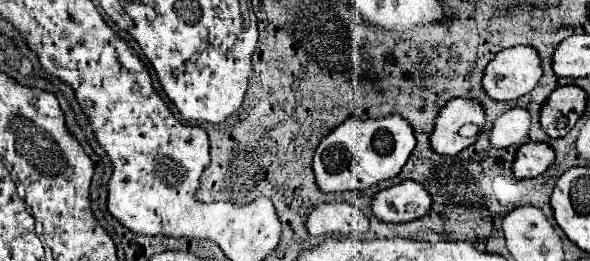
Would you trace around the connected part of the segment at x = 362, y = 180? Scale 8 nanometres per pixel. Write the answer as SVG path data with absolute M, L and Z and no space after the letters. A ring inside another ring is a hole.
M387 116L375 120L349 118L321 140L313 156L313 172L321 192L365 190L381 180L395 178L415 148L415 134L411 124L401 116Z

